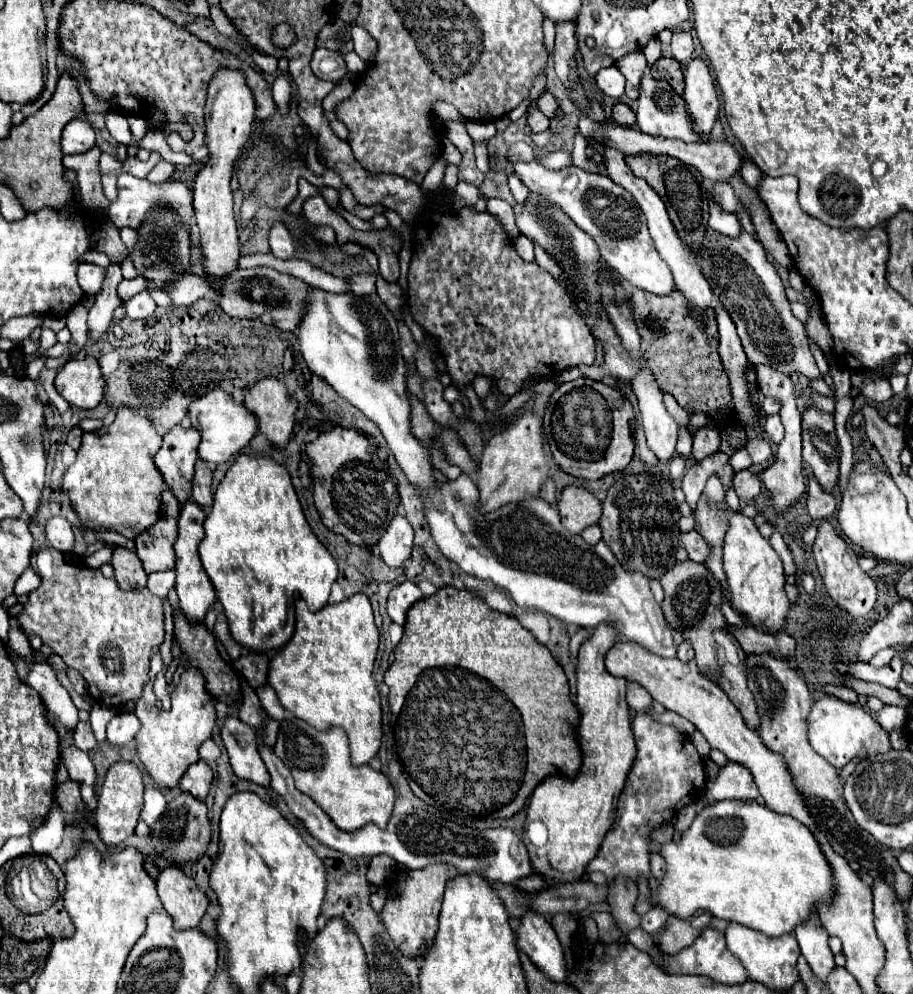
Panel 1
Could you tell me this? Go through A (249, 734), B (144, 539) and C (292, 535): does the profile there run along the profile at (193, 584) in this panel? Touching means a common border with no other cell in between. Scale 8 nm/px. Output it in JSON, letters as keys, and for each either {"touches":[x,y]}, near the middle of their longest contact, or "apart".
{"A":"apart","B":{"touches":[176,538]},"C":{"touches":[202,562]}}

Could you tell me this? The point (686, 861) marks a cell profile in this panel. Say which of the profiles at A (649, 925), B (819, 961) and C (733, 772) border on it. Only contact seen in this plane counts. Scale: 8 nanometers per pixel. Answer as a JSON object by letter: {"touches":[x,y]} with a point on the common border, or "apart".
{"A":{"touches":[664,908]},"B":{"touches":[803,923]},"C":{"touches":[739,799]}}

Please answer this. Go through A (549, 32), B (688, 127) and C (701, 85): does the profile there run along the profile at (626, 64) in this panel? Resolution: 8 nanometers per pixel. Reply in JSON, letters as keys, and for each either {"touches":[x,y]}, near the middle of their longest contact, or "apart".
{"A":"apart","B":{"touches":[639,86]},"C":"apart"}

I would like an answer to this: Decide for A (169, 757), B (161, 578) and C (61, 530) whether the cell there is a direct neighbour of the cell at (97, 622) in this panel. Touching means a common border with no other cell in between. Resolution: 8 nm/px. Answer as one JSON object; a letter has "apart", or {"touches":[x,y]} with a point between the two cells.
{"A":{"touches":[148,677]},"B":{"touches":[153,593]},"C":{"touches":[57,550]}}

